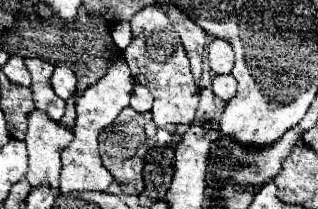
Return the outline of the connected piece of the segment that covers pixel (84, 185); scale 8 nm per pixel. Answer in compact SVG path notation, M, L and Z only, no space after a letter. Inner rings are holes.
M119 55L119 59L113 59L109 63L105 77L99 79L99 83L87 87L87 91L83 91L83 95L77 97L77 119L75 119L75 127L73 127L73 141L61 151L61 161L63 161L61 185L59 185L61 193L107 191L107 187L111 185L113 177L101 163L99 149L97 149L97 137L105 127L109 127L113 123L113 119L119 115L119 111L129 105L129 95L131 95L133 83L135 83L135 79L129 71L129 65L127 65L125 57Z

